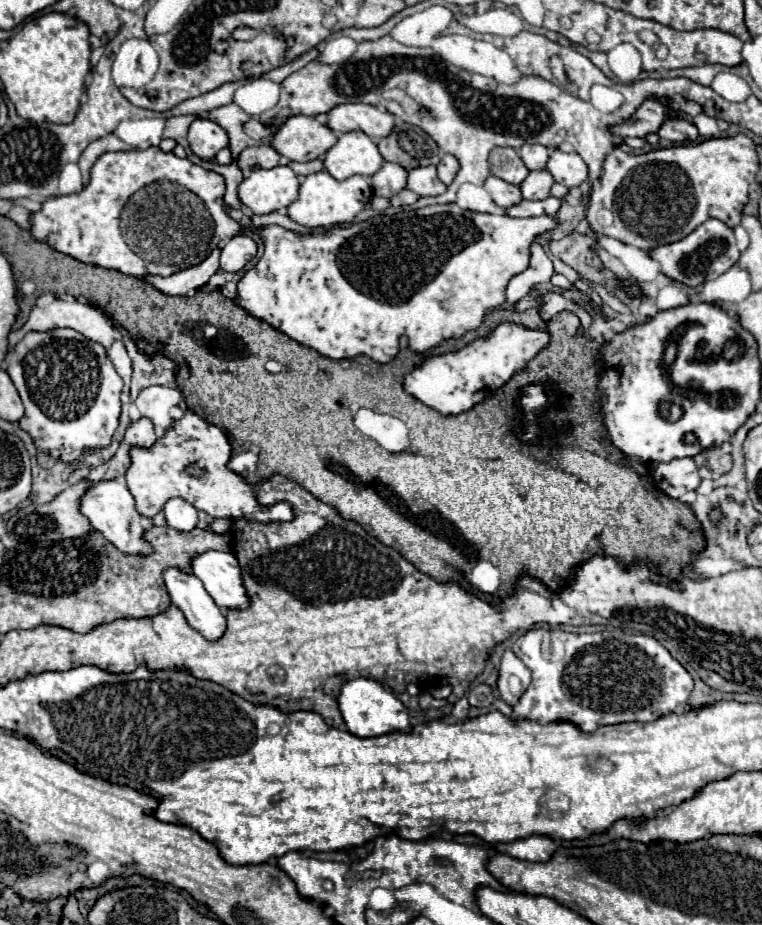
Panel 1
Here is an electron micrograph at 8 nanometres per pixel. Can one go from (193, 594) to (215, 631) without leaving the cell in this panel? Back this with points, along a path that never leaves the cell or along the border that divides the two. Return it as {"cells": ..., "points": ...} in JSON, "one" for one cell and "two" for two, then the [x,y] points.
{"cells":"one","points":[[201,613]]}

